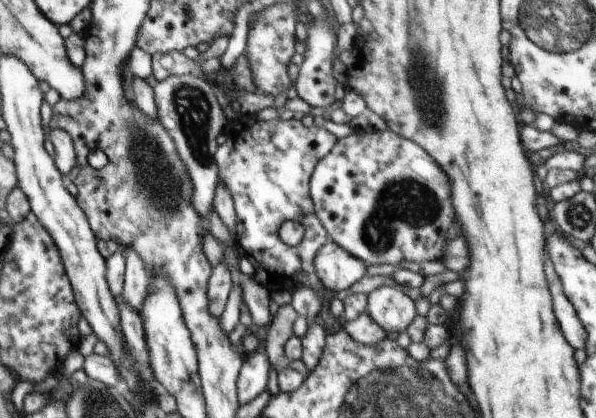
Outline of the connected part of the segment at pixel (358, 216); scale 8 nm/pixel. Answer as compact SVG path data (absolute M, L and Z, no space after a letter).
M371 128L367 132L362 129L354 129L349 136L337 139L336 146L316 165L309 182L309 188L316 216L322 222L330 240L341 246L348 254L354 255L354 258L362 260L367 267L374 264L424 263L441 260L444 242L446 242L446 230L454 222L454 212L450 206L450 186L448 186L446 174L440 168L436 170L436 162L428 154L424 154L422 148L411 140L401 137L390 129Z

